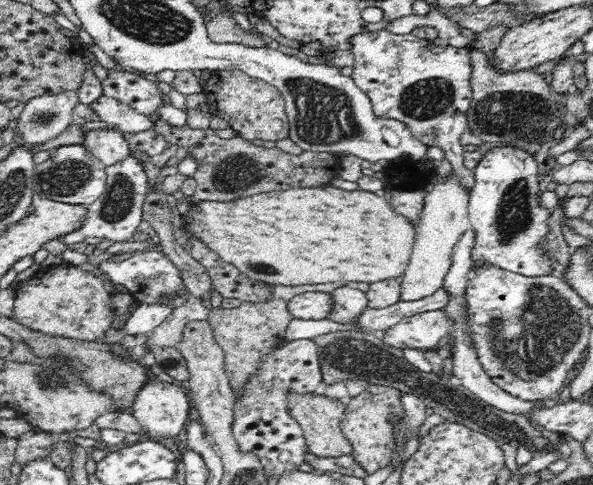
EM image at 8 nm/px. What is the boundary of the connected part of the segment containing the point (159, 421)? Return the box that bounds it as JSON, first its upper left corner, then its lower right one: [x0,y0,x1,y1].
[131,379,191,443]

